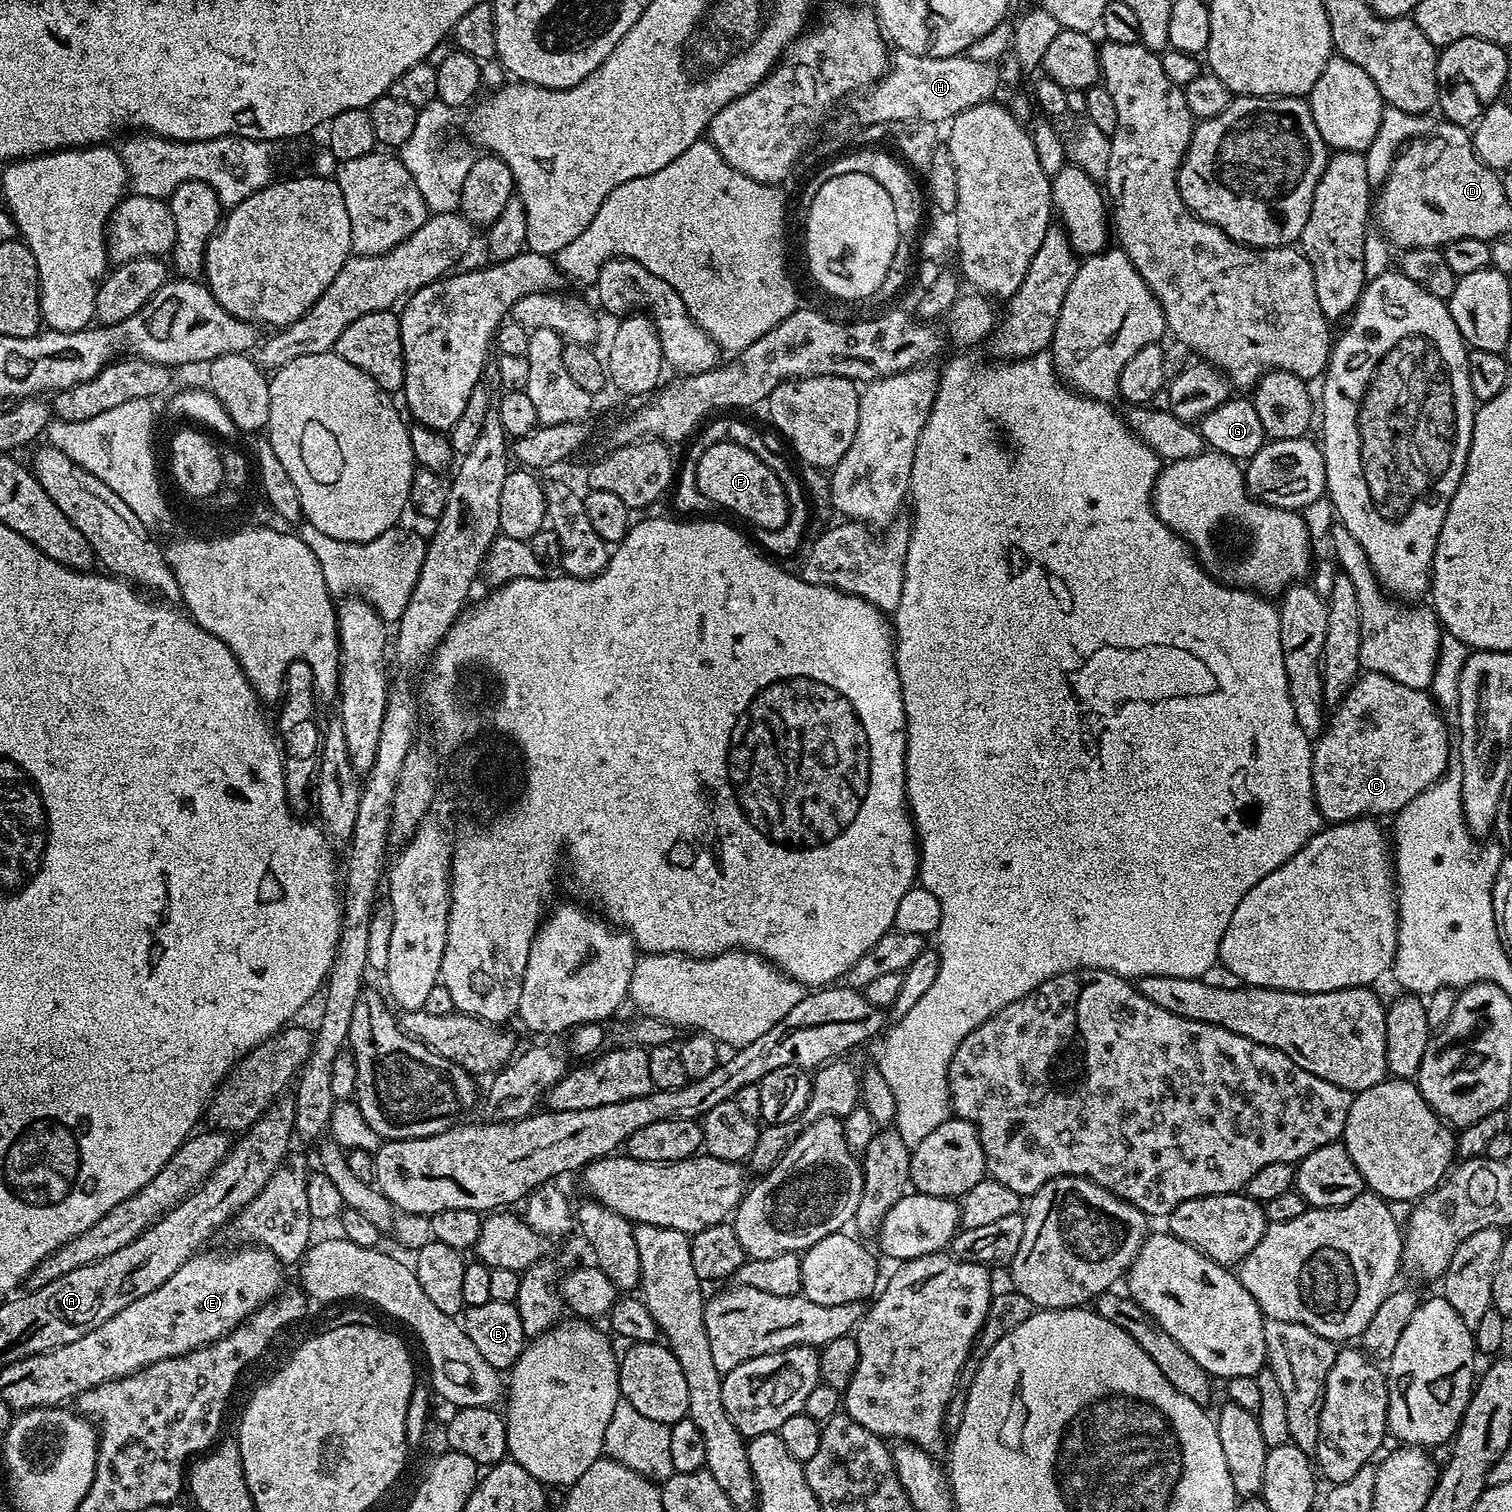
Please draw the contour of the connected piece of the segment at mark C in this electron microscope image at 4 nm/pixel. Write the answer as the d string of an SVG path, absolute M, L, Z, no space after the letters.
M1364 672L1333 712L1312 750L1312 799L1325 821L1343 824L1345 820L1391 817L1402 811L1410 798L1438 782L1448 768L1448 728L1436 701L1425 690L1402 686L1386 674Z

